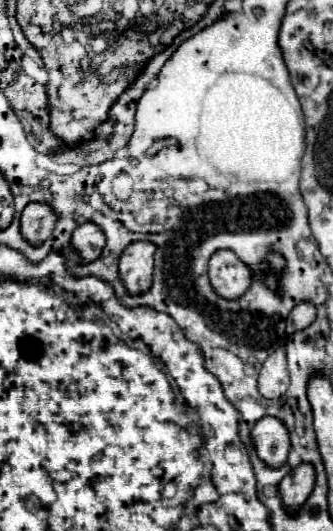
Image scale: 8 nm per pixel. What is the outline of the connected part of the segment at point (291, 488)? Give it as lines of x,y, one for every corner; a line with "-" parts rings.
311,464
295,466
279,484
279,494
287,512
299,512
315,486
315,470

